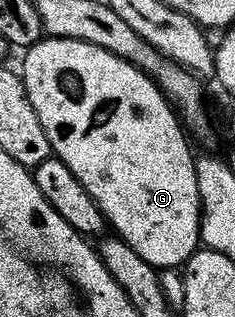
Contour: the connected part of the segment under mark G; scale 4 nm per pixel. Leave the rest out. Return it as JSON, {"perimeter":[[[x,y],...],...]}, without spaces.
{"perimeter":[[[44,36],[36,45],[32,45],[30,49],[26,50],[22,57],[23,86],[29,95],[29,103],[33,103],[33,111],[37,111],[37,119],[41,119],[41,127],[45,127],[45,135],[49,135],[52,154],[59,157],[61,163],[65,163],[65,167],[69,167],[69,171],[73,171],[73,175],[77,175],[77,179],[81,179],[81,187],[85,187],[85,191],[89,191],[89,195],[93,195],[97,207],[101,207],[101,211],[107,216],[108,226],[125,243],[129,243],[129,247],[133,247],[133,251],[137,251],[137,255],[141,255],[141,259],[145,259],[145,263],[155,266],[158,270],[182,266],[201,245],[199,235],[201,202],[195,174],[196,154],[191,153],[191,145],[187,142],[186,135],[183,134],[184,126],[181,124],[181,118],[171,102],[167,100],[162,89],[133,63],[81,39]]]}

